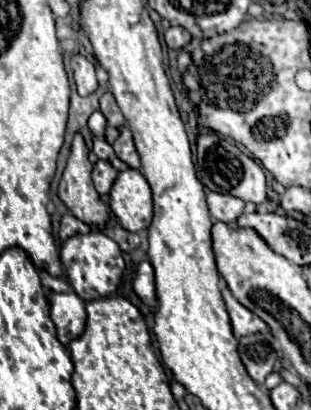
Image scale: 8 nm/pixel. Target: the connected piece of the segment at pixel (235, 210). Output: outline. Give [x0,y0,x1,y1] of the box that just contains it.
[208,193,244,223]

